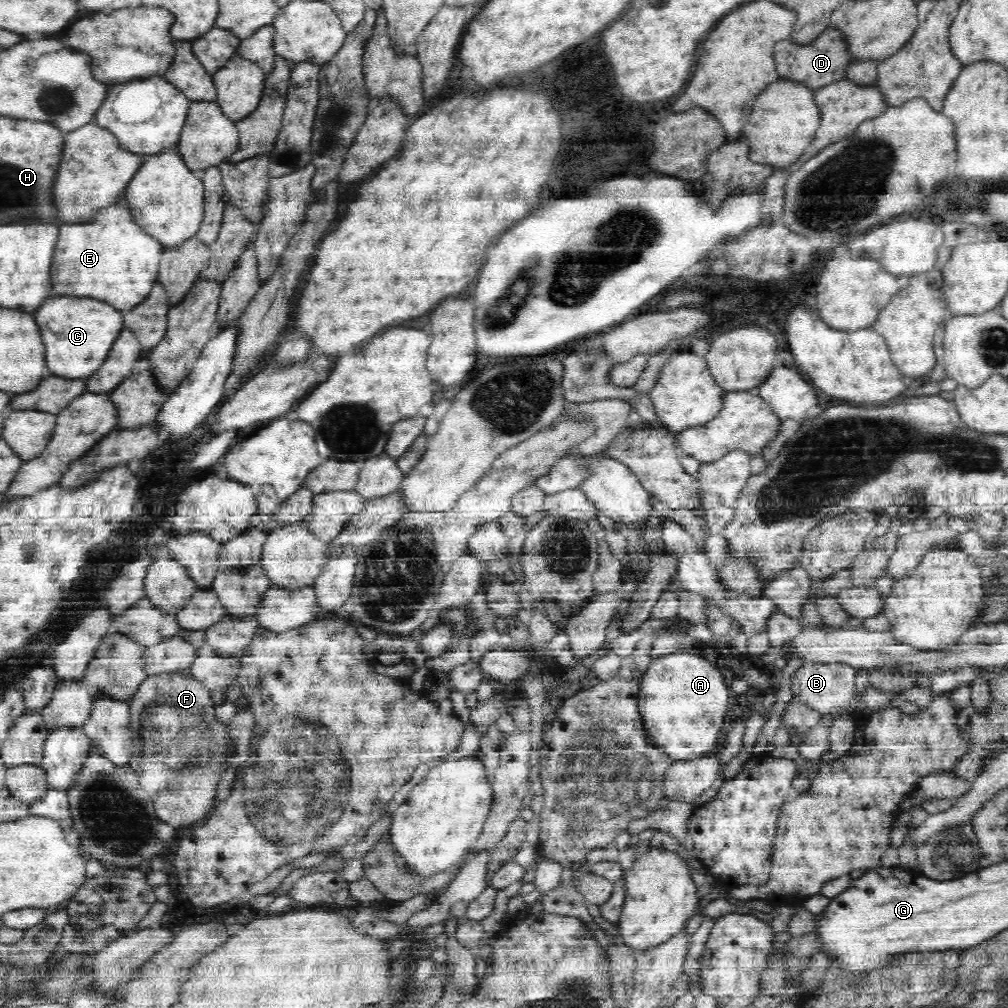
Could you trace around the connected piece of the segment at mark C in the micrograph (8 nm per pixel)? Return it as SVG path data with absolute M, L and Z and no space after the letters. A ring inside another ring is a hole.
M54 296L36 312L36 322L44 336L48 366L54 374L73 379L87 379L104 364L115 340L124 330L124 311L112 303L90 296Z

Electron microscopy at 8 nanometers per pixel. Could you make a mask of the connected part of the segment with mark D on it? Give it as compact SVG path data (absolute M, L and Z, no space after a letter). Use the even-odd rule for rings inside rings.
M832 28L820 33L814 42L806 46L794 44L790 39L778 41L774 47L774 62L779 79L804 85L804 88L810 91L822 89L824 85L845 79L847 68L852 64L844 41Z

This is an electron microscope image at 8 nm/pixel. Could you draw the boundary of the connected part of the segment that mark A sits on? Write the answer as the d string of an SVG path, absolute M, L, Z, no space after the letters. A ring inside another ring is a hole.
M685 650L655 658L642 676L639 689L639 709L644 721L645 733L654 745L668 754L670 761L687 761L713 752L720 742L724 716L732 693L724 684L725 674L712 666L701 655L689 654Z

